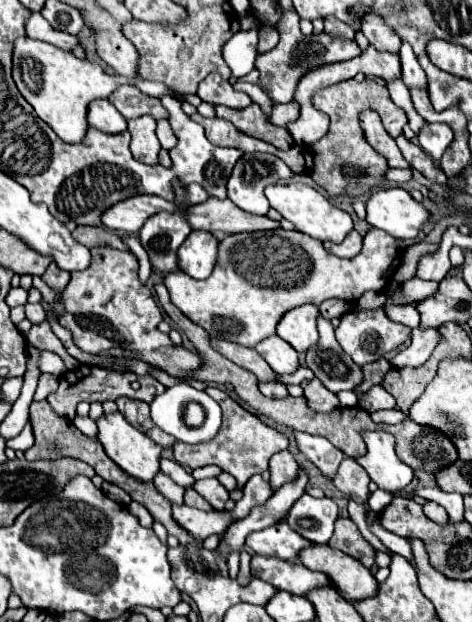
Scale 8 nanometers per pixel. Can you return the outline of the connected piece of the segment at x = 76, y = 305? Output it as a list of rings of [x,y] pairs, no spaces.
[[[93,247],[93,249],[91,249],[91,255],[93,255],[91,265],[89,265],[85,271],[73,271],[71,281],[69,281],[69,285],[67,285],[67,289],[65,289],[63,293],[55,293],[55,291],[51,289],[51,293],[53,293],[53,301],[55,301],[55,299],[61,299],[63,305],[65,305],[65,315],[59,319],[59,323],[61,323],[65,329],[71,331],[71,335],[73,335],[73,343],[75,343],[81,351],[85,351],[85,353],[93,353],[93,355],[105,353],[105,351],[109,351],[109,349],[115,347],[115,353],[117,353],[117,355],[123,355],[123,357],[135,357],[135,359],[139,359],[139,361],[151,363],[151,365],[155,365],[155,367],[161,367],[163,371],[167,371],[167,373],[173,375],[173,377],[185,377],[185,379],[189,379],[187,373],[193,371],[193,369],[199,369],[199,367],[201,367],[201,357],[195,355],[195,353],[191,353],[191,351],[187,351],[185,347],[177,347],[177,345],[173,345],[171,339],[169,339],[169,335],[163,335],[163,333],[157,329],[157,322],[162,321],[163,316],[153,293],[151,293],[147,287],[143,287],[141,281],[139,281],[139,277],[137,277],[139,259],[137,259],[131,251],[119,251],[119,249],[109,249],[109,247]]]

